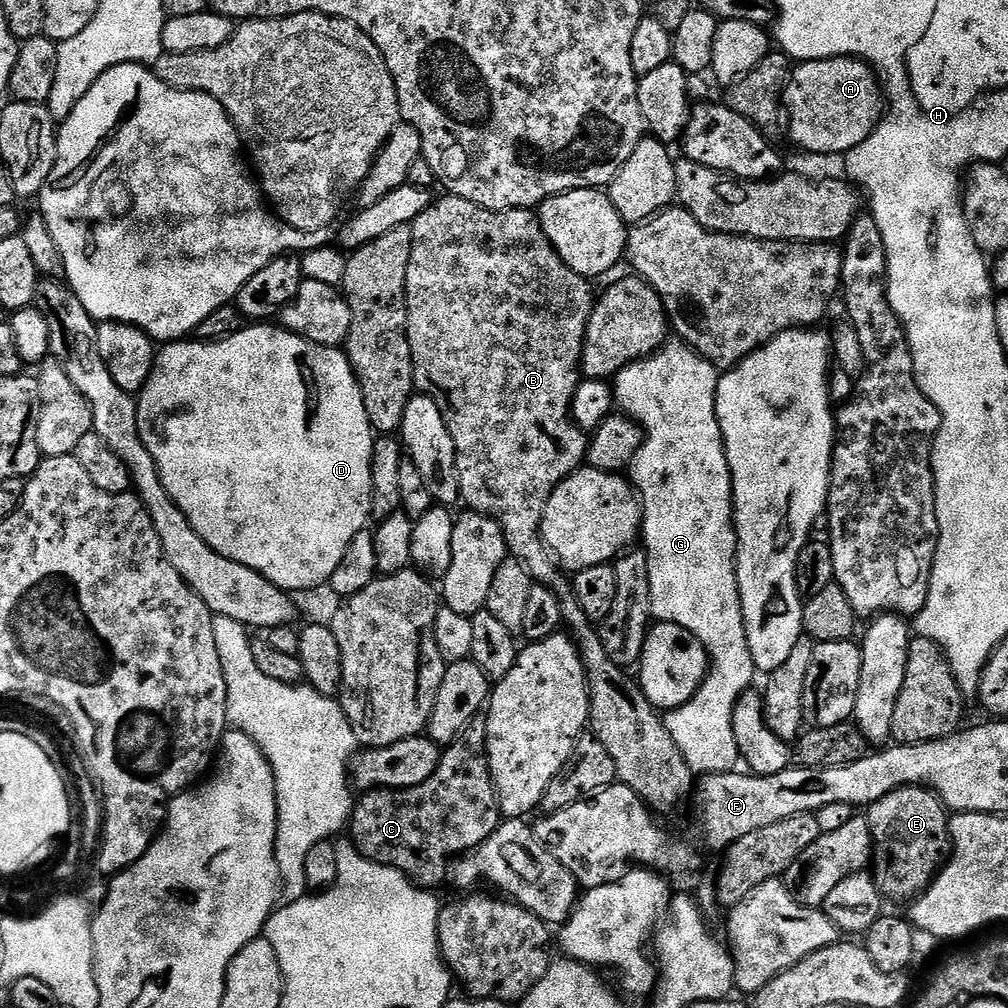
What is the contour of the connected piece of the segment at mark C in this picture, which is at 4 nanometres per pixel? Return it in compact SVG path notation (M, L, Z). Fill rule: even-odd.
M477 714L468 727L443 749L440 765L438 770L434 770L434 774L430 774L430 778L426 778L426 782L422 782L413 788L374 788L363 793L364 796L355 801L352 810L352 819L350 821L351 843L356 845L356 850L361 852L368 860L373 860L379 864L390 866L394 870L398 870L403 876L408 877L417 888L435 889L435 884L445 883L446 877L450 872L450 865L457 858L475 850L482 842L486 842L486 838L490 838L490 834L494 834L494 830L502 823L500 814L500 805L496 802L496 787L492 784L492 775L490 774L490 766L488 765L488 747L486 747L486 738L488 737L488 721L483 715Z

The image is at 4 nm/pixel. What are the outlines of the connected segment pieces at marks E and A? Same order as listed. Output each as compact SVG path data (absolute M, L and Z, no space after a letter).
M905 786L878 798L866 809L868 825L872 831L872 862L870 871L876 877L881 897L911 901L931 881L942 864L940 847L950 833L950 812L935 792L923 786Z
M835 56L829 60L805 60L791 69L784 85L782 108L786 113L788 136L800 148L817 152L820 156L848 153L851 148L866 142L870 134L880 125L886 111L886 97L881 81L867 60L857 60L855 56Z

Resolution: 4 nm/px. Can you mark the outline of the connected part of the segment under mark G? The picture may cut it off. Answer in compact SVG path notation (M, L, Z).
M672 338L663 346L656 349L650 356L645 356L642 360L636 360L632 364L626 365L621 372L617 372L614 377L614 400L619 411L636 421L644 430L644 440L640 443L638 454L634 454L630 465L630 483L638 493L638 499L642 509L642 551L648 558L648 577L650 578L650 612L657 621L671 620L673 624L683 628L691 628L692 633L702 642L702 646L707 651L709 657L709 670L691 699L678 708L671 709L664 717L664 728L673 738L684 760L691 766L694 774L702 776L712 775L720 772L733 771L740 762L740 752L732 731L733 710L737 700L742 693L747 691L753 682L748 678L748 663L752 661L749 653L749 643L746 641L746 626L742 618L742 602L740 601L740 591L736 581L736 525L732 523L732 475L730 466L726 462L726 450L724 449L724 439L722 430L718 426L716 417L716 391L721 373L715 364L711 364L705 356L700 355L694 348L689 348L683 340Z

